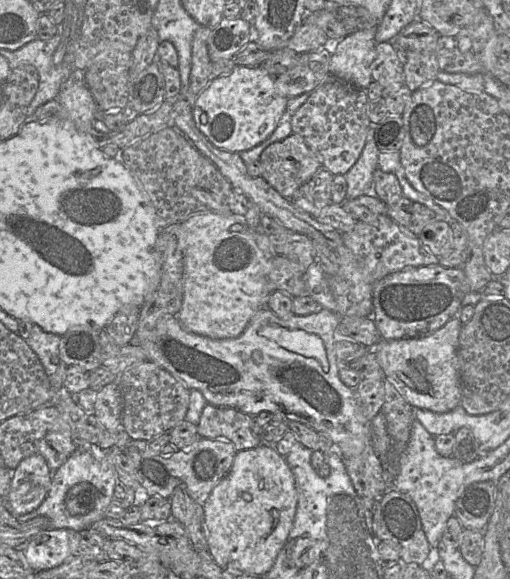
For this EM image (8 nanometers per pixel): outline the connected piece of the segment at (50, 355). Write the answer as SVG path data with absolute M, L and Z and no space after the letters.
M33 324L29 337L26 339L26 343L37 355L48 376L58 369L60 340L61 336L48 333L37 324Z

